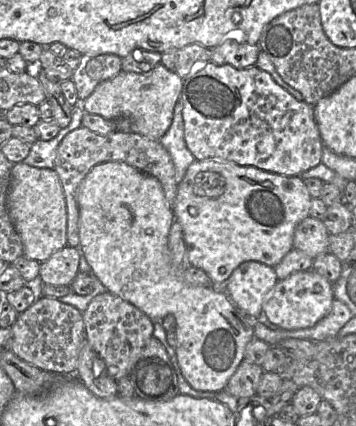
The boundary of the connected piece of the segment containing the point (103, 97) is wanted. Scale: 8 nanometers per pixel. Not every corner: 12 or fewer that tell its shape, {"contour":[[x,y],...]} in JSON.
{"contour":[[162,63],[121,70],[81,102],[159,139],[183,78]]}

